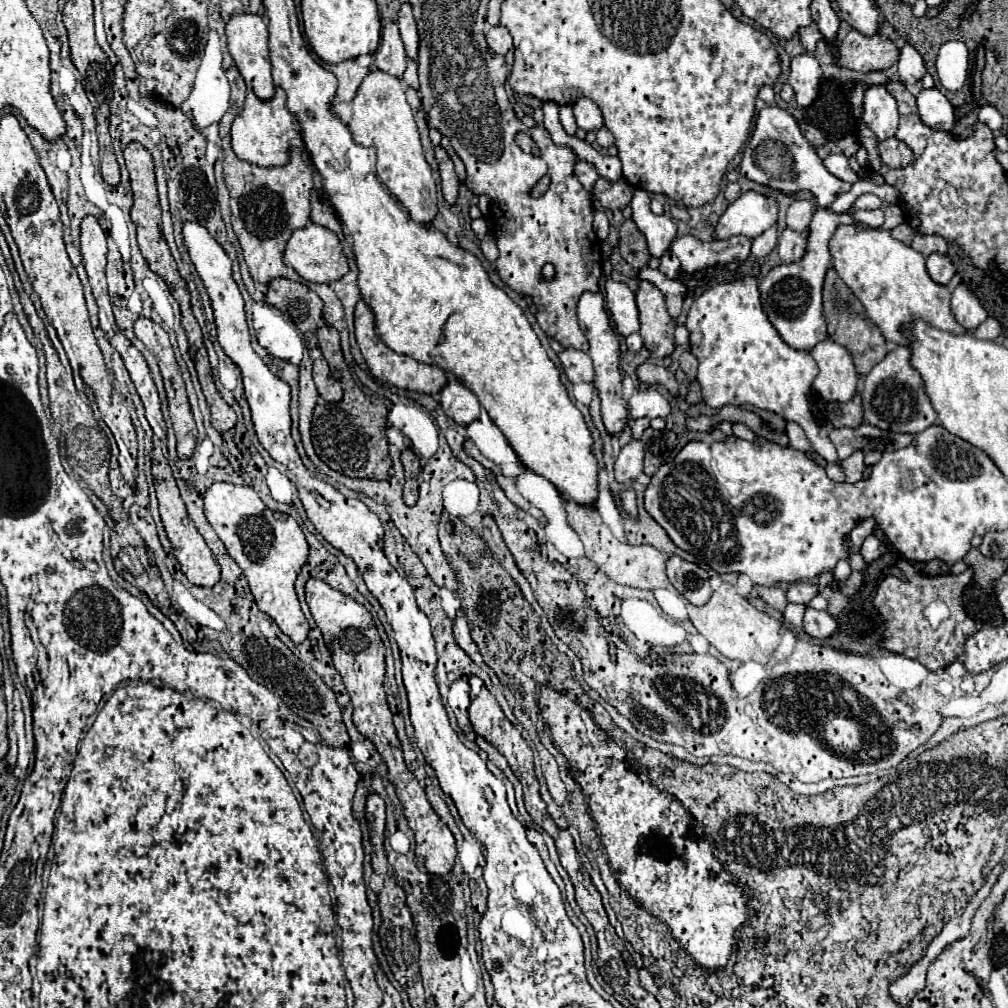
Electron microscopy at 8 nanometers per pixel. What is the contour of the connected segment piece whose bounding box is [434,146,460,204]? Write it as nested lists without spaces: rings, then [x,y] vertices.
[[[434,146],[434,154],[436,154],[436,162],[440,166],[440,178],[442,178],[442,194],[444,194],[444,200],[448,204],[454,204],[456,198],[458,198],[458,176],[454,172],[454,164],[448,156],[448,152],[442,148],[442,146]]]

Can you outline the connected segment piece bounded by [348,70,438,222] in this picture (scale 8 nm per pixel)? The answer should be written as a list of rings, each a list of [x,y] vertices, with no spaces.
[[[372,70],[358,86],[348,126],[358,144],[378,150],[378,178],[386,184],[390,194],[402,202],[416,222],[432,222],[438,212],[437,184],[432,178],[430,164],[424,160],[420,134],[400,80],[382,70]]]

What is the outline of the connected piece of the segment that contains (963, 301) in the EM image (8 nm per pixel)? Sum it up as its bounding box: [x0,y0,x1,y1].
[952,284,988,332]

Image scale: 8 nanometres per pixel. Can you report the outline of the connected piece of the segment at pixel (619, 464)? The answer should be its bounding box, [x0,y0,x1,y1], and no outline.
[614,440,644,482]

